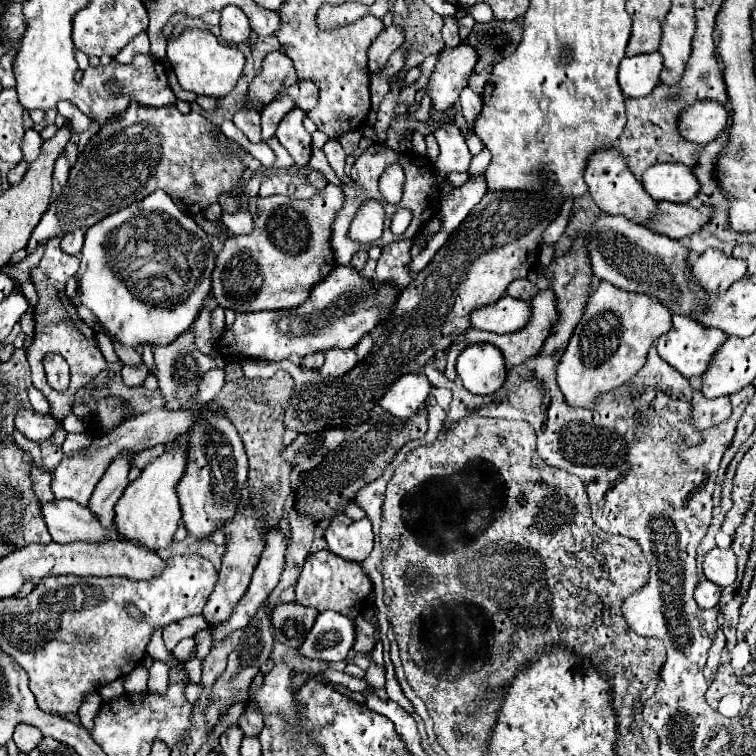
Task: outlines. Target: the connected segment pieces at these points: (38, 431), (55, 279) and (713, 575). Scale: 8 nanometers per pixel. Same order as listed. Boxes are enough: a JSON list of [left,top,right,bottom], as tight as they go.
[[15,400,57,442],[27,236,107,418],[703,548,737,588]]

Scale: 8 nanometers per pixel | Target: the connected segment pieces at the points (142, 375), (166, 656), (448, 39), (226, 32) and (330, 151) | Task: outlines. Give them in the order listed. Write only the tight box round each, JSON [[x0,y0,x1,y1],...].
[[122,364,147,386],[147,628,173,664],[443,18,461,48],[221,6,251,44],[323,140,347,178]]

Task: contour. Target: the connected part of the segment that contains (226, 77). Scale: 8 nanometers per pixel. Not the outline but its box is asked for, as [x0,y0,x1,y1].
[167,28,245,96]

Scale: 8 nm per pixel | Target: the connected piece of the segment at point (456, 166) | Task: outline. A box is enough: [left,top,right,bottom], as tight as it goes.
[435,122,471,178]

